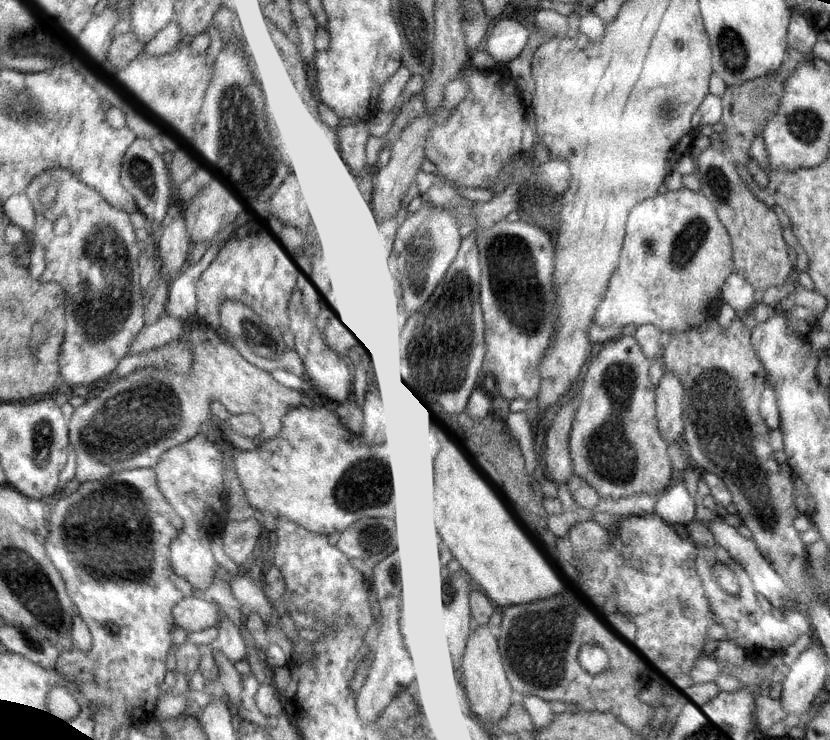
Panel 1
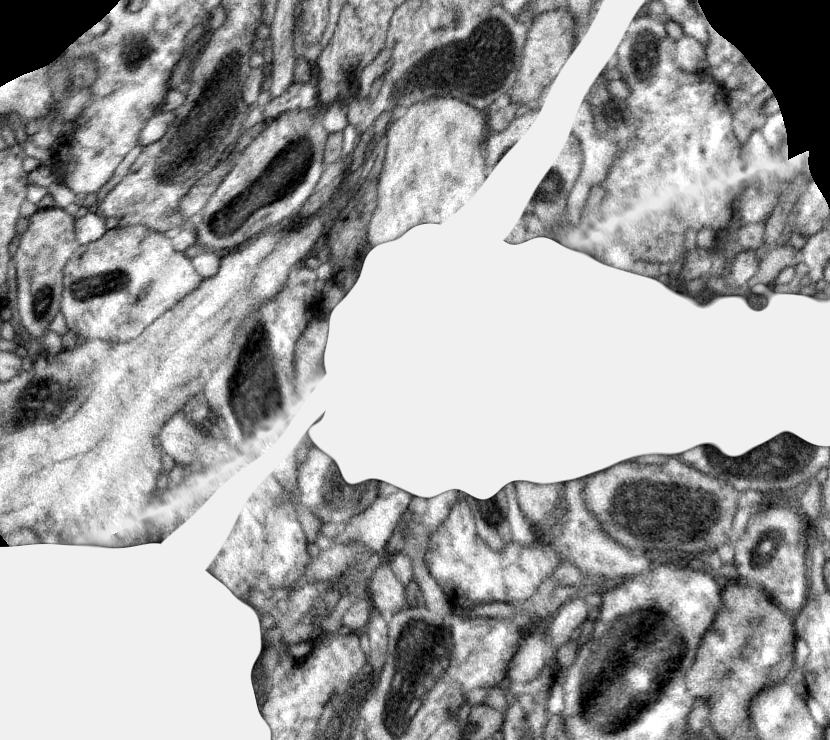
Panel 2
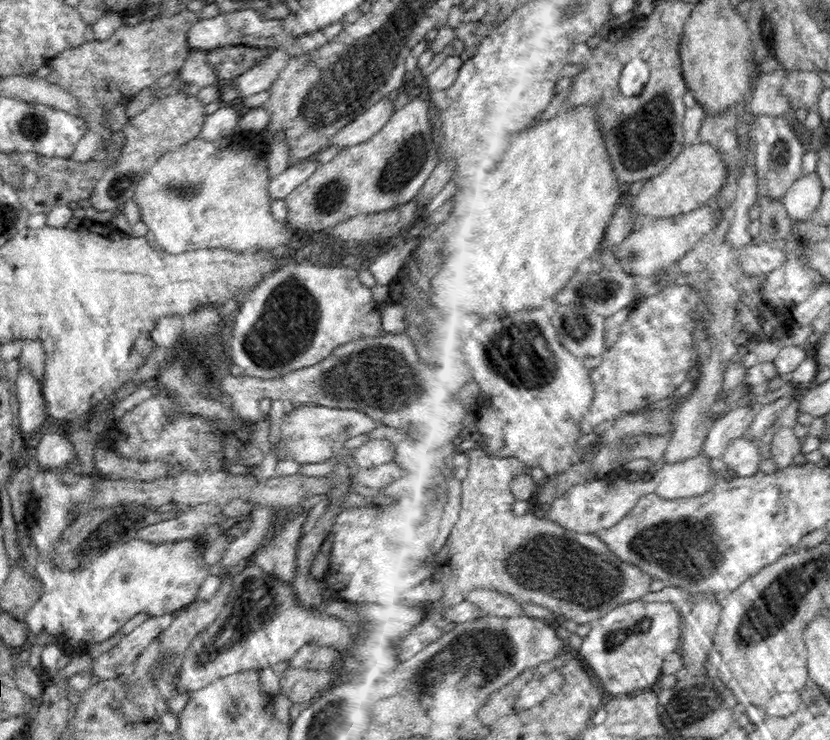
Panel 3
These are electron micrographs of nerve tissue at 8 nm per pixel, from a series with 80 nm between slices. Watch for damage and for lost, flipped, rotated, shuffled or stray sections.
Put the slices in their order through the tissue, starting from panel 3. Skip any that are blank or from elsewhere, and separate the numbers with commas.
3, 1, 2

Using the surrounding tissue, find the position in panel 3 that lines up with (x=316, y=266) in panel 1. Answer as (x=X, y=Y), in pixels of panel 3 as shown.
(x=335, y=490)

